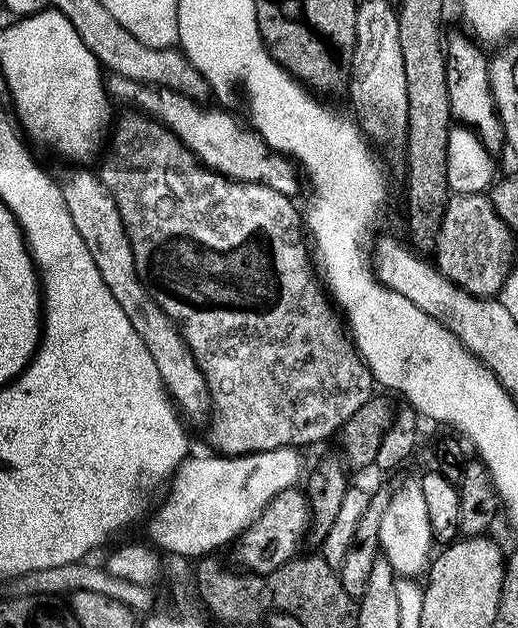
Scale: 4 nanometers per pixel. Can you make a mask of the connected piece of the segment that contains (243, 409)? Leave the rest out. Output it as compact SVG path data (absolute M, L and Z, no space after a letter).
M142 112L134 113L125 115L120 122L118 119L109 138L107 159L103 162L101 177L105 188L117 204L117 212L121 212L121 220L129 236L129 244L133 248L133 260L139 273L139 279L145 284L153 300L157 300L161 309L174 320L181 336L187 342L187 347L191 350L191 355L197 360L199 370L203 373L203 379L207 381L209 415L211 414L211 442L216 446L214 449L227 456L236 456L283 447L304 448L303 446L309 445L310 442L319 442L322 438L329 437L334 430L335 433L342 431L349 416L353 416L353 412L357 412L357 408L361 408L361 404L365 404L368 398L372 397L374 390L371 389L376 389L377 383L372 378L367 363L359 357L358 350L345 333L340 315L329 301L313 269L309 242L305 237L305 227L297 206L295 210L294 204L279 191L282 189L274 185L263 182L244 182L215 173L214 170L203 165L195 157L195 153L168 126Z

